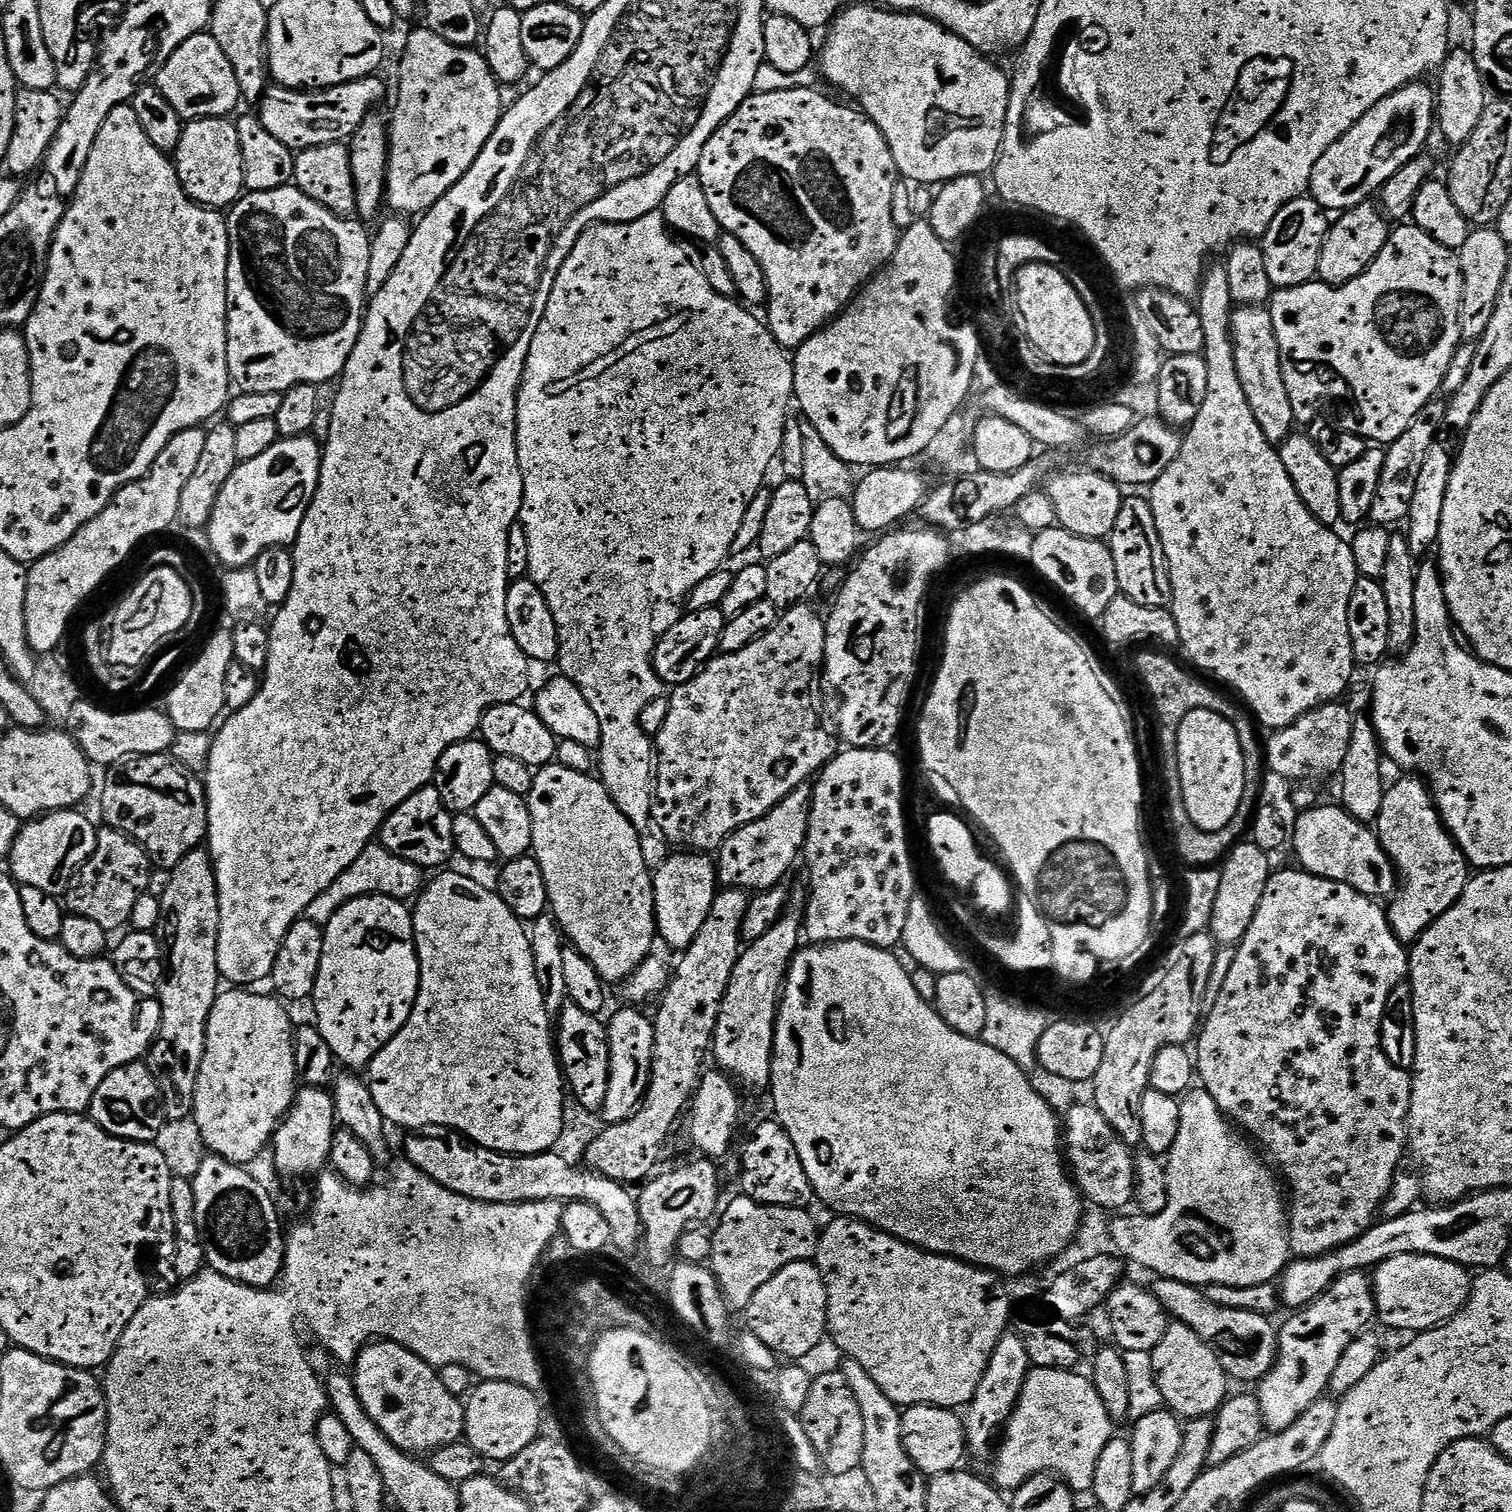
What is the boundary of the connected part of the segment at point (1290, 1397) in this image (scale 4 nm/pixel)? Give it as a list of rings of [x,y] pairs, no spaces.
[[[1363,1271],[1348,1272],[1307,1308],[1289,1316],[1292,1317],[1278,1332],[1276,1362],[1258,1384],[1264,1427],[1272,1434],[1294,1426],[1313,1402],[1328,1392],[1334,1366],[1338,1366],[1342,1354],[1346,1354],[1346,1346],[1350,1346],[1376,1316],[1372,1281]]]

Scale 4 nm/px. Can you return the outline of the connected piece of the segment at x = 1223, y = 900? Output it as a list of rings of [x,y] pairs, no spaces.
[[[1251,842],[1237,843],[1236,847],[1227,853],[1226,859],[1228,861],[1220,868],[1218,898],[1214,898],[1210,921],[1210,935],[1220,946],[1239,945],[1246,930],[1250,930],[1250,922],[1254,922],[1254,914],[1258,914],[1258,902],[1262,902],[1262,894],[1266,890],[1266,882],[1270,875],[1269,853],[1263,852]]]

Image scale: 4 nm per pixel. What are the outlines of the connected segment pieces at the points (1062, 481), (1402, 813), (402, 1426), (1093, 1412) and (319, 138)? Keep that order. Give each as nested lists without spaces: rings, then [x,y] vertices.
[[[1083,471],[1068,472],[1065,476],[1056,474],[1047,481],[1046,491],[1050,502],[1054,504],[1057,525],[1082,538],[1107,541],[1114,530],[1114,522],[1118,522],[1122,488],[1098,472]]]
[[[1400,780],[1393,788],[1391,785],[1382,798],[1382,810],[1374,821],[1374,831],[1376,837],[1380,839],[1384,853],[1391,858],[1399,879],[1403,881],[1398,891],[1391,897],[1392,905],[1387,905],[1388,924],[1392,927],[1392,933],[1401,942],[1415,942],[1432,925],[1433,920],[1446,914],[1446,910],[1450,910],[1450,906],[1458,902],[1462,890],[1470,879],[1470,865],[1464,859],[1464,853],[1456,845],[1456,841],[1452,839],[1451,832],[1445,828],[1444,821],[1440,819],[1440,811],[1436,809],[1435,799],[1426,787],[1425,781],[1423,784],[1420,780]]]
[[[393,1340],[369,1342],[357,1354],[350,1368],[350,1375],[366,1414],[384,1431],[386,1438],[390,1438],[390,1442],[394,1442],[394,1446],[401,1448],[403,1452],[431,1454],[437,1448],[455,1444],[463,1437],[464,1404],[462,1400],[459,1400],[440,1381],[441,1373],[437,1369],[422,1358],[418,1358],[418,1354],[414,1354],[409,1348],[403,1348],[401,1344],[396,1344]]]
[[[1033,1367],[1029,1371],[994,1456],[997,1489],[1015,1490],[1030,1477],[1045,1474],[1063,1480],[1076,1494],[1091,1489],[1094,1466],[1109,1440],[1113,1439],[1114,1422],[1106,1414],[1091,1379],[1076,1374],[1063,1368]]]
[[[373,74],[362,80],[351,80],[315,90],[269,87],[263,100],[259,101],[258,119],[269,134],[278,138],[278,142],[293,150],[347,141],[365,117],[375,109],[372,107],[376,100],[383,98],[384,84],[380,78]]]

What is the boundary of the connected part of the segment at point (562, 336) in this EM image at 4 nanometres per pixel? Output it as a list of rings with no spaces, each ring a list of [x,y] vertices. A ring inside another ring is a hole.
[[[663,211],[651,212],[631,220],[629,224],[596,222],[593,225],[577,238],[576,245],[561,262],[556,281],[548,292],[544,313],[540,321],[539,316],[535,321],[532,341],[530,336],[526,344],[524,376],[516,390],[516,453],[520,472],[524,475],[524,497],[518,524],[523,528],[528,543],[527,575],[542,592],[542,598],[546,598],[546,606],[550,606],[550,614],[554,614],[554,626],[558,626],[559,671],[580,687],[590,710],[598,716],[599,779],[612,795],[618,810],[622,810],[636,831],[643,834],[640,845],[644,860],[649,869],[655,870],[668,859],[670,852],[665,841],[653,831],[654,740],[645,734],[640,725],[644,707],[666,692],[666,685],[658,678],[652,665],[652,655],[662,634],[666,634],[666,630],[680,620],[694,586],[725,567],[724,559],[732,552],[734,538],[738,538],[738,526],[742,526],[742,518],[746,518],[748,504],[756,497],[756,491],[765,487],[764,475],[772,459],[780,452],[788,400],[790,404],[794,396],[792,364],[789,357],[788,360],[784,357],[787,355],[772,339],[767,327],[761,321],[759,324],[743,303],[731,296],[718,294],[710,282],[706,282],[691,255],[671,240],[673,237],[664,222]]]

